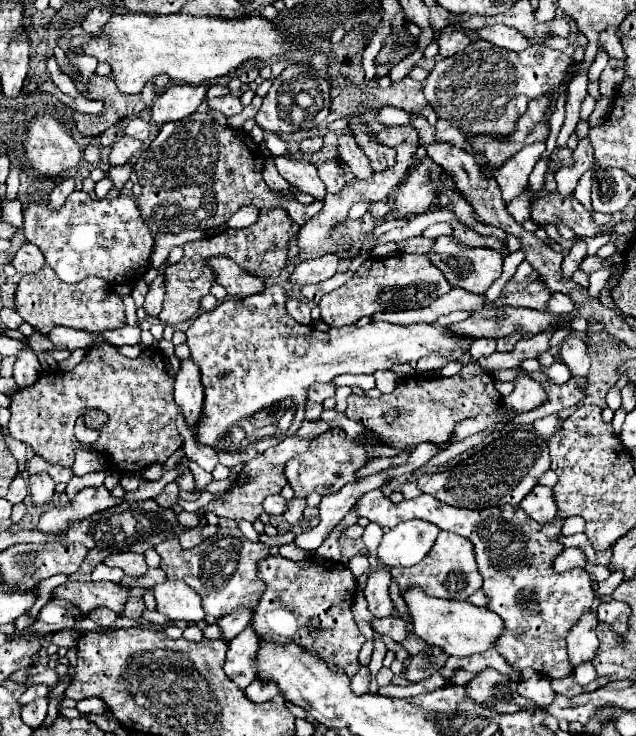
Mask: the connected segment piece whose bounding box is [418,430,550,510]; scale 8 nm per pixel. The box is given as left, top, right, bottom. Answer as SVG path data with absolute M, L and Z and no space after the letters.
M510 432L504 442L494 442L486 446L480 454L470 456L454 468L442 474L422 474L418 478L418 488L424 494L438 498L456 508L482 510L492 506L518 506L520 500L538 484L538 478L550 468L548 444L536 432Z

